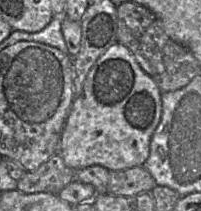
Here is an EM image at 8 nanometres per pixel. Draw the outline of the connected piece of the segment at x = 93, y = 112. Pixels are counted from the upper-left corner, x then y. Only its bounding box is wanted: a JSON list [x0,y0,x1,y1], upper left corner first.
[59,42,162,171]

